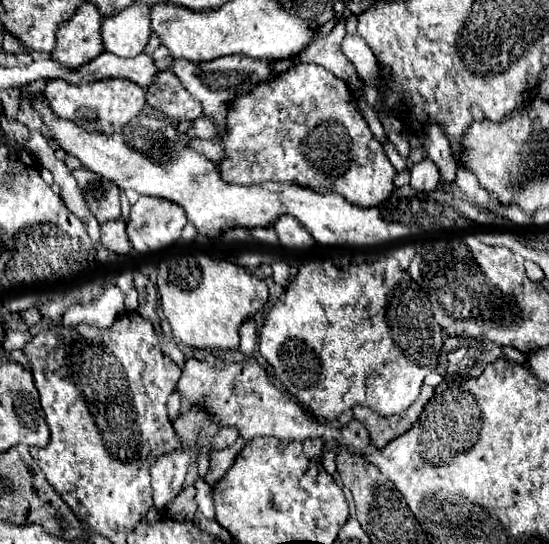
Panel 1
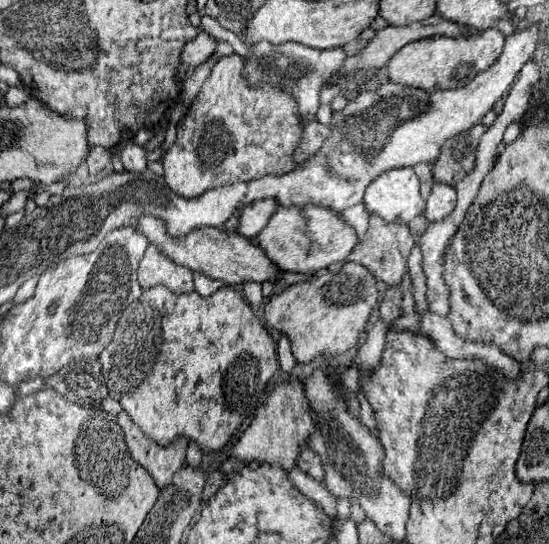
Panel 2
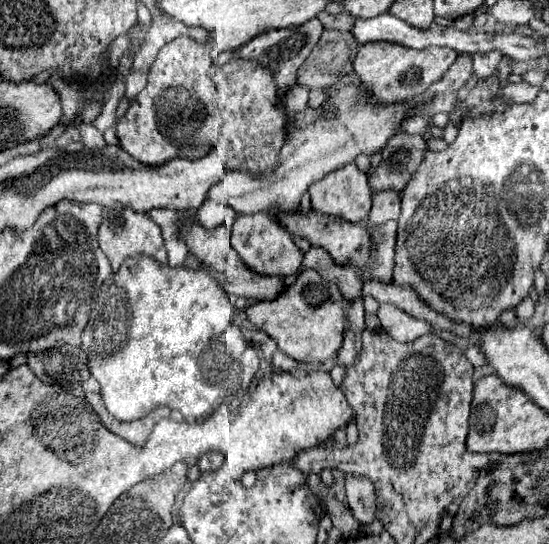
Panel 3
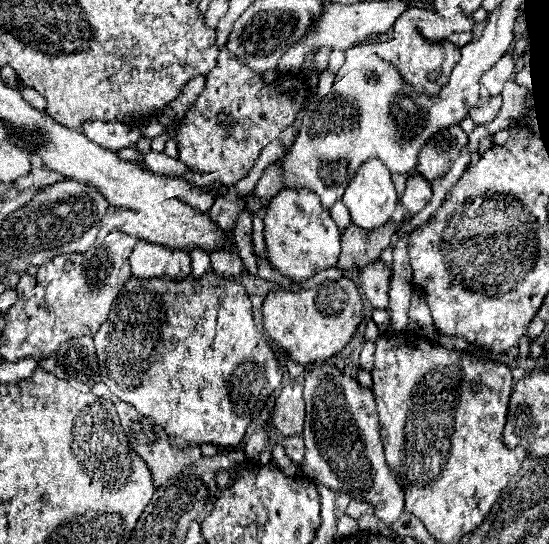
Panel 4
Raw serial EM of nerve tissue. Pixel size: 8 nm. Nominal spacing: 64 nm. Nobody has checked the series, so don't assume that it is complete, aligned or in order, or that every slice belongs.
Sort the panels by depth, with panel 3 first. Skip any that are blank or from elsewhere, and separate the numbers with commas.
3, 1, 2, 4

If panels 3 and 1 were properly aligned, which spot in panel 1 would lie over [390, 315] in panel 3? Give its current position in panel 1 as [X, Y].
[110, 297]

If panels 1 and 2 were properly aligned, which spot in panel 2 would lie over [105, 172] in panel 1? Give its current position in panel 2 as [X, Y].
[445, 135]

